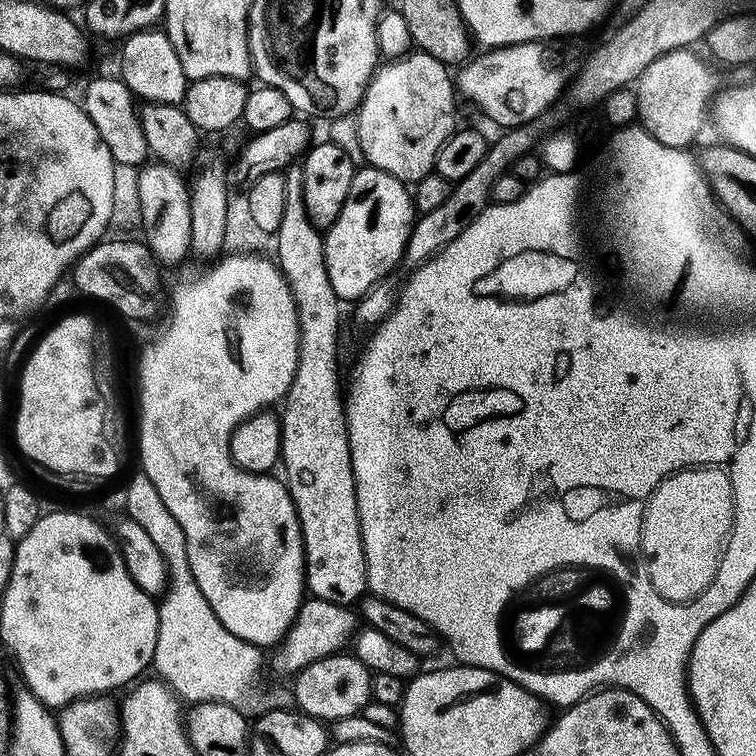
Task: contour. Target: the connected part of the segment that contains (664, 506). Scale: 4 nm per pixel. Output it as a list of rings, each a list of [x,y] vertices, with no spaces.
[[[693,466],[673,472],[652,491],[640,527],[640,539],[644,542],[656,540],[656,568],[660,571],[658,591],[662,600],[689,604],[710,587],[722,566],[722,558],[728,552],[735,517],[736,499],[732,497],[732,483],[727,471],[720,466]]]

